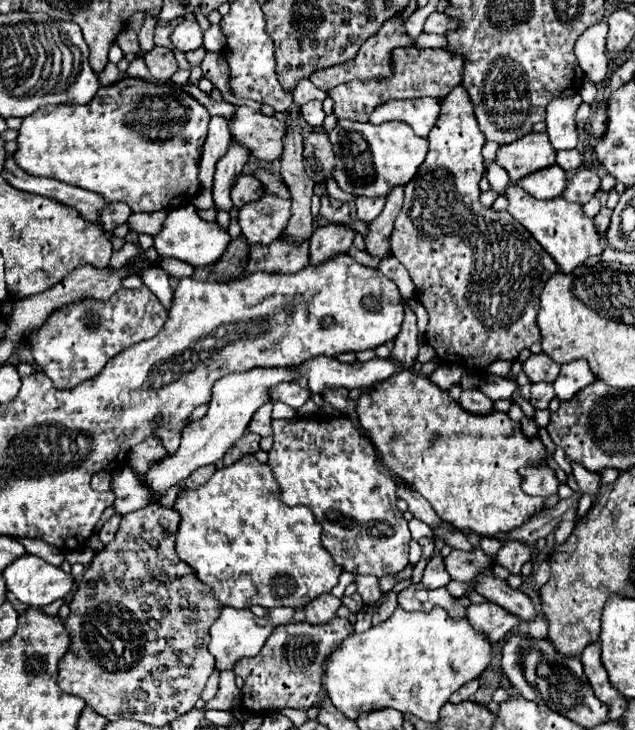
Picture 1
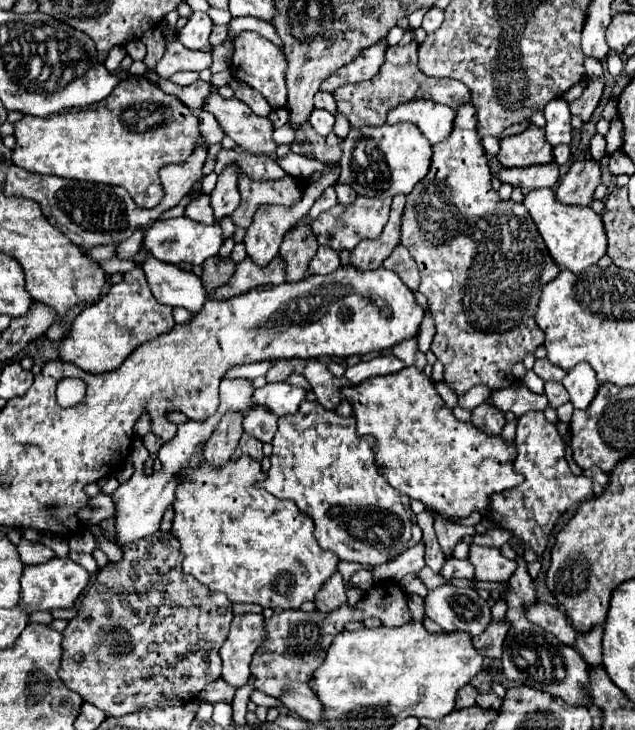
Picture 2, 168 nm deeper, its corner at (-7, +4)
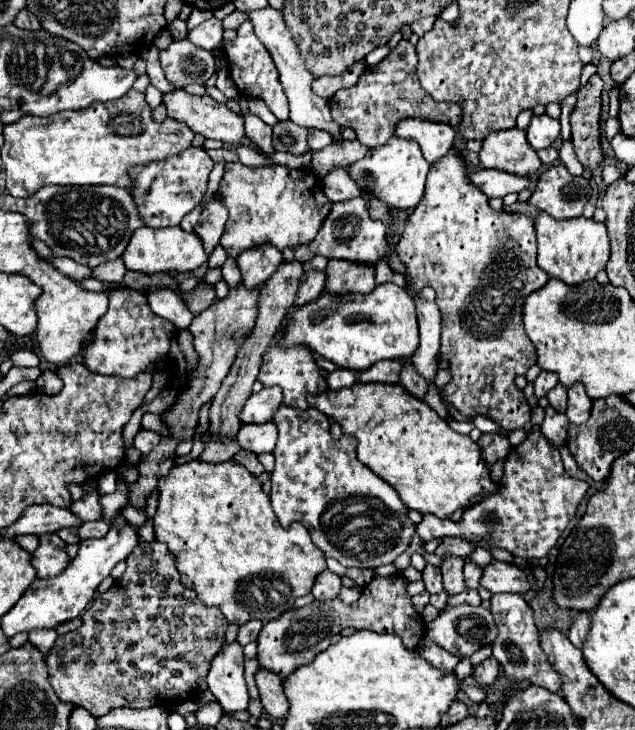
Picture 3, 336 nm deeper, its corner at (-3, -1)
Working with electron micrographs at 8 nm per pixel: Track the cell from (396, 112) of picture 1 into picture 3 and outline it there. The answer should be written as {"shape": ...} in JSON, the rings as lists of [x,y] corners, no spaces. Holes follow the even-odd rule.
{"shape":[[[406,117],[398,121],[396,135],[406,139],[416,139],[424,151],[424,157],[428,163],[438,161],[444,157],[452,145],[454,145],[454,129],[444,121],[428,121],[428,119],[416,119]]]}

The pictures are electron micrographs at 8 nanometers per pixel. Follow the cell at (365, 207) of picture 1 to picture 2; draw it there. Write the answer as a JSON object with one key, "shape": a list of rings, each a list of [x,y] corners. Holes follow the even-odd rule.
{"shape":[[[358,196],[354,204],[338,206],[338,208],[332,206],[330,210],[324,210],[310,224],[310,230],[316,236],[320,246],[328,246],[334,250],[352,250],[352,248],[356,248],[358,242],[362,242],[366,238],[378,238],[382,234],[382,228],[388,222],[390,204],[392,204],[392,200],[376,200],[376,198]]]}

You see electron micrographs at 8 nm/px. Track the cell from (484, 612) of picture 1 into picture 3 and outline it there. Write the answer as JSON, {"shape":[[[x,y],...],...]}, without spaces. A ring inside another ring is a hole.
{"shape":[[[488,657],[488,659],[484,659],[480,665],[474,667],[474,673],[472,673],[472,675],[474,675],[474,679],[478,681],[478,685],[488,687],[488,685],[492,685],[492,683],[496,681],[498,671],[500,671],[498,661],[496,661],[494,657]]]}

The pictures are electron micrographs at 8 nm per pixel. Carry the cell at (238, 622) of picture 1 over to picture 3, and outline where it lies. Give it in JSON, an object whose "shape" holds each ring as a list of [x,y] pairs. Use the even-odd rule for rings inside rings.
{"shape":[[[238,641],[228,643],[212,659],[206,677],[208,689],[218,699],[224,711],[242,711],[248,707],[248,691],[244,679],[244,655]]]}

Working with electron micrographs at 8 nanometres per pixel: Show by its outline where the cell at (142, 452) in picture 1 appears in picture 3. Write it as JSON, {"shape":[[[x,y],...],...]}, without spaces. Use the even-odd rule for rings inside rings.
{"shape":[[[142,429],[142,431],[136,435],[136,439],[134,439],[134,447],[136,447],[142,455],[148,455],[158,443],[160,443],[160,435],[154,433],[154,431],[146,431],[146,429]]]}

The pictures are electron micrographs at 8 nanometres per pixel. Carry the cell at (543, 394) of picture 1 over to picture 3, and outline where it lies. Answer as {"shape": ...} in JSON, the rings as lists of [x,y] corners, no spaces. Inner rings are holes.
{"shape":[[[556,385],[548,395],[546,395],[550,407],[554,407],[556,411],[564,413],[566,411],[566,387],[564,385]]]}

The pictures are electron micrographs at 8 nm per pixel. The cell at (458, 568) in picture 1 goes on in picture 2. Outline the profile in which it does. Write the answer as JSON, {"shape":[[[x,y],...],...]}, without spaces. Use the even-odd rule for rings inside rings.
{"shape":[[[470,546],[470,562],[476,568],[476,580],[488,582],[508,582],[516,570],[516,560],[508,560],[498,548]]]}

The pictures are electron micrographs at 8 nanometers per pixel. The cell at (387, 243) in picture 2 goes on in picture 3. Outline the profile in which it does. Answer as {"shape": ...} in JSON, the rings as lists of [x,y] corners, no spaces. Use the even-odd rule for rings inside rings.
{"shape":[[[332,259],[326,267],[326,291],[330,293],[370,293],[376,287],[376,267],[354,261]]]}

